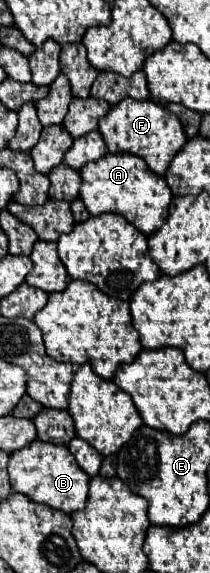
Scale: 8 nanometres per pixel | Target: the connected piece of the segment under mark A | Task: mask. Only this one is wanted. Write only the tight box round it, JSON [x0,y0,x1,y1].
[81,154,173,234]

